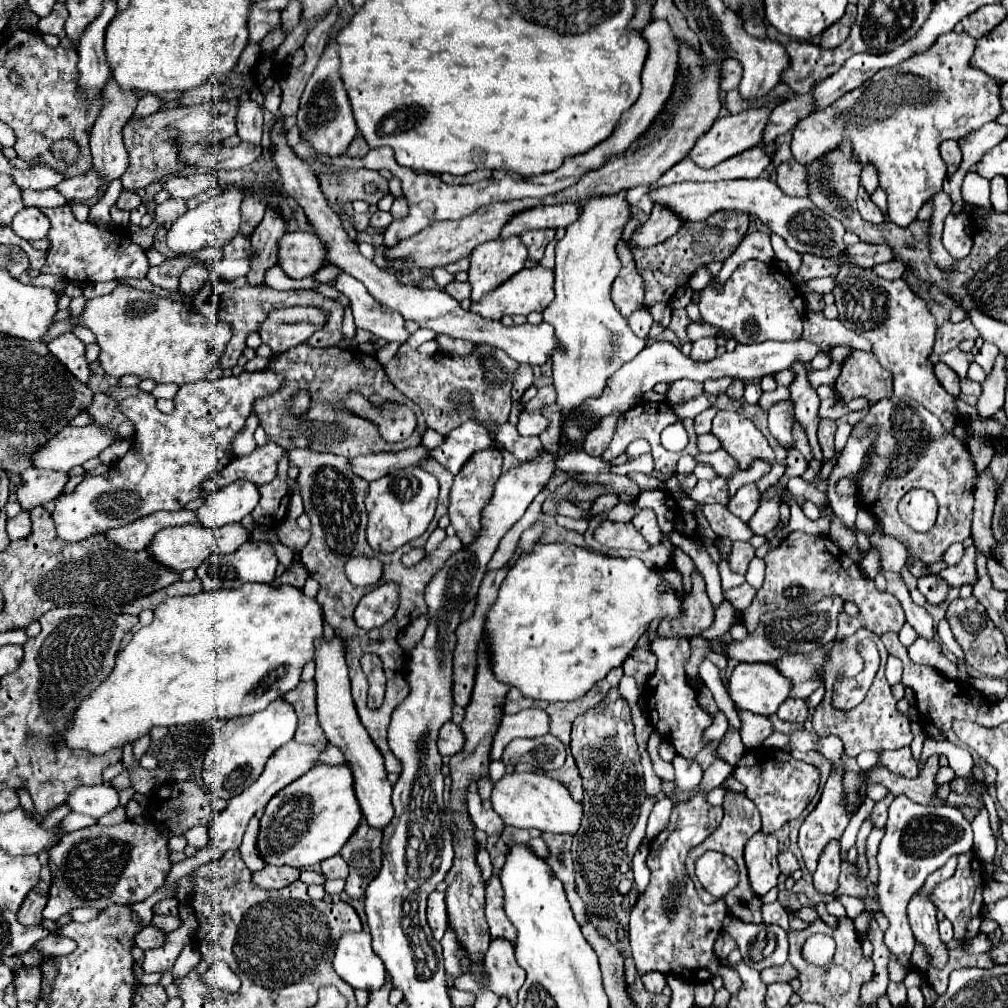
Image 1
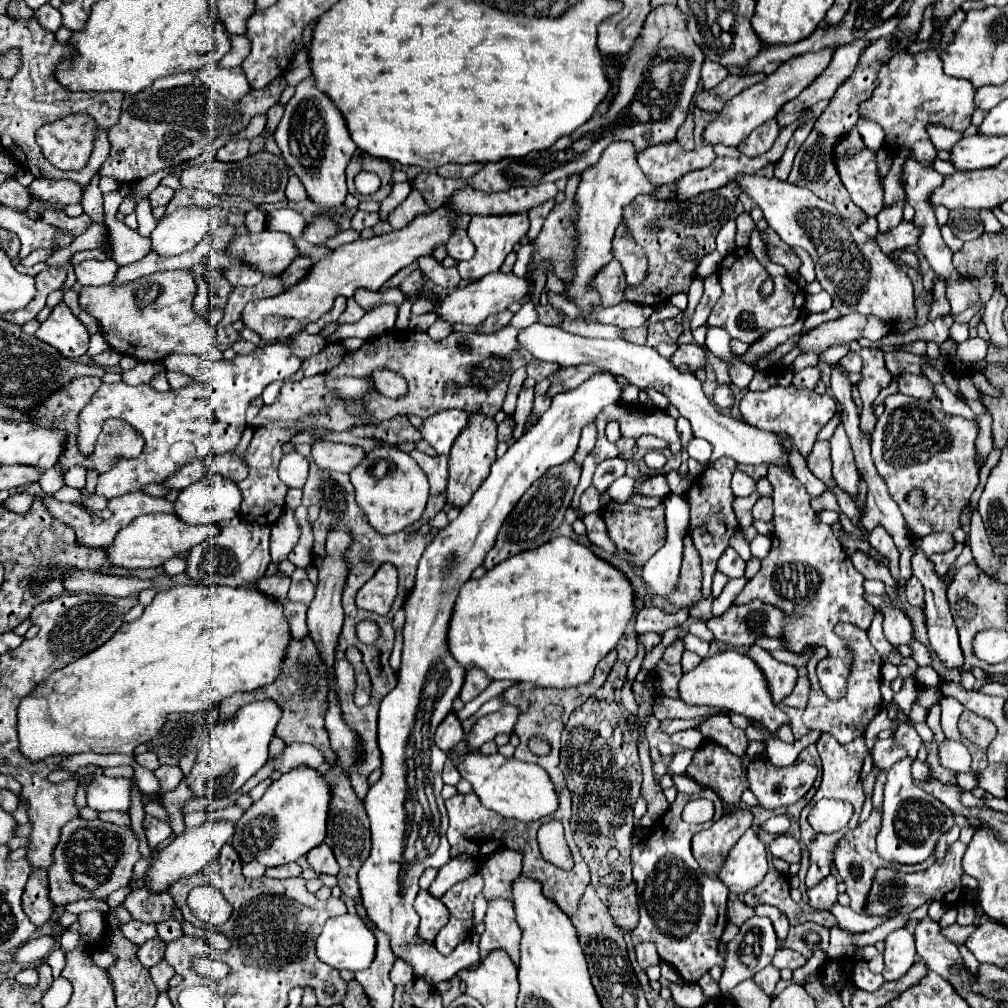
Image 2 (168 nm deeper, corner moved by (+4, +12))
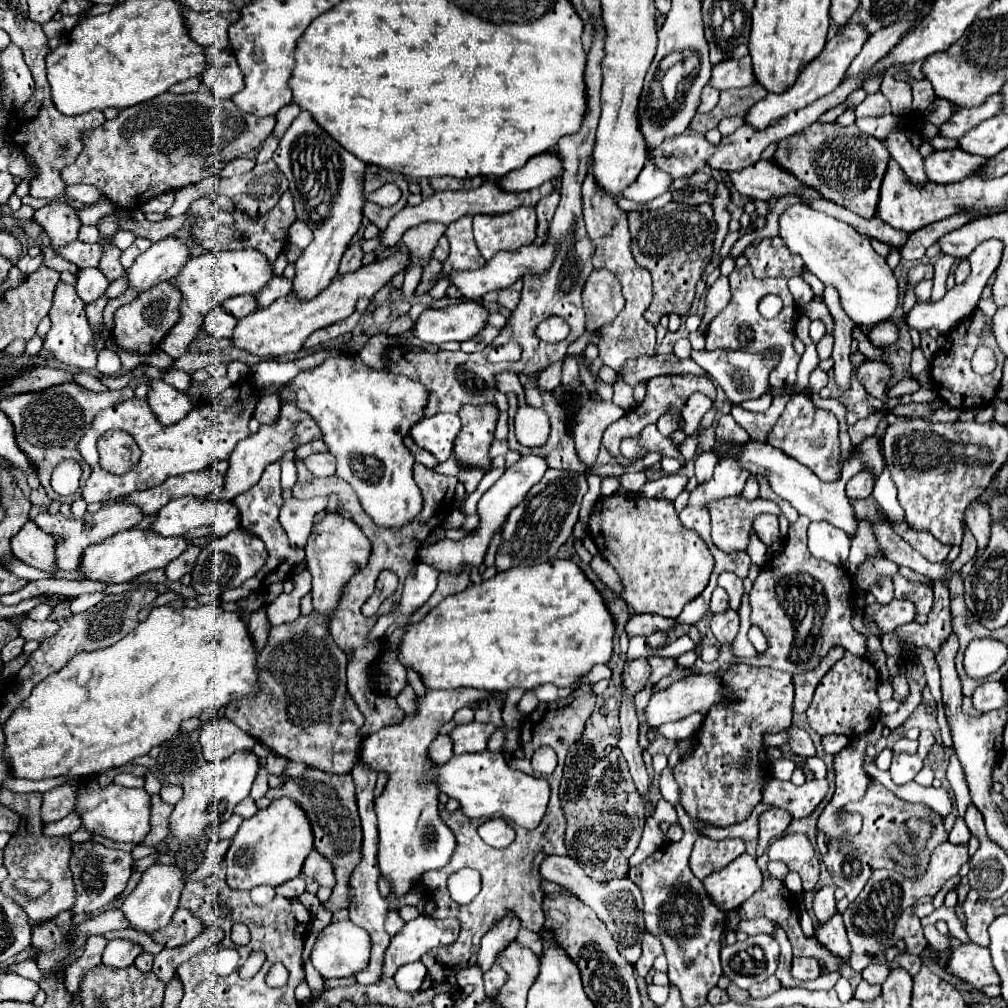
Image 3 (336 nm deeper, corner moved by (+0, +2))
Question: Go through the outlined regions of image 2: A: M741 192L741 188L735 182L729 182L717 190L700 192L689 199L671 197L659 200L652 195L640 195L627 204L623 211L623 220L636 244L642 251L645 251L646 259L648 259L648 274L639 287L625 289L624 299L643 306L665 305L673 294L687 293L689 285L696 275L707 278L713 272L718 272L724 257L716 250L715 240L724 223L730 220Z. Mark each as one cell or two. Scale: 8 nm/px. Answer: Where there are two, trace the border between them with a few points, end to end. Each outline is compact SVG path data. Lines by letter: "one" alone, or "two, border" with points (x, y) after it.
A: two, border (715, 250), (707, 253), (698, 262), (696, 265), (697, 274)

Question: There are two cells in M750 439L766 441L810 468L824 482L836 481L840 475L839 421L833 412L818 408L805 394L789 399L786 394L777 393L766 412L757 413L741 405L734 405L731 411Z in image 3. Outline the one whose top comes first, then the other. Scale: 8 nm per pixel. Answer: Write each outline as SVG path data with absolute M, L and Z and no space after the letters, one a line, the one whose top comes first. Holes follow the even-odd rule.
M777 393L771 401L771 407L766 412L757 413L747 410L741 405L732 407L732 415L754 441L766 441L766 435L770 432L770 427L774 426L779 416L783 413L787 401L790 400L786 394Z
M797 394L787 401L785 409L770 432L766 442L810 468L824 482L836 481L840 475L839 421L833 412L818 408L805 394Z

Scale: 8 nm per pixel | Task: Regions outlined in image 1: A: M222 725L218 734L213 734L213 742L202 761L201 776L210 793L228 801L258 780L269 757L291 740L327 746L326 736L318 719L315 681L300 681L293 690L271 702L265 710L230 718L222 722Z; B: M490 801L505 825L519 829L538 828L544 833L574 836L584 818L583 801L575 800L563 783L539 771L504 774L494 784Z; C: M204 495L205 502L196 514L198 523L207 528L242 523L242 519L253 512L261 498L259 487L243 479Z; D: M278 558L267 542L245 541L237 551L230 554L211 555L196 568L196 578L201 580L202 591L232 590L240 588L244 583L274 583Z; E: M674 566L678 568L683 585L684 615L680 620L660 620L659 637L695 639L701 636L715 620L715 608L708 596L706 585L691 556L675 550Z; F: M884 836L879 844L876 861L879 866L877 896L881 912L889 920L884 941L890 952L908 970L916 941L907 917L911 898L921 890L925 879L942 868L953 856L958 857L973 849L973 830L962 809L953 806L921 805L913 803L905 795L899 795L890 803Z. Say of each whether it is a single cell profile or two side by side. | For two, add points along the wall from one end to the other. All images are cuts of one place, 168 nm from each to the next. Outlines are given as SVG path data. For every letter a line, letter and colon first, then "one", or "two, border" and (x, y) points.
A: two, border (282, 698), (292, 706), (297, 717), (294, 738)
B: one
C: one
D: one
E: two, border (696, 571), (691, 576), (691, 589), (684, 597)
F: one

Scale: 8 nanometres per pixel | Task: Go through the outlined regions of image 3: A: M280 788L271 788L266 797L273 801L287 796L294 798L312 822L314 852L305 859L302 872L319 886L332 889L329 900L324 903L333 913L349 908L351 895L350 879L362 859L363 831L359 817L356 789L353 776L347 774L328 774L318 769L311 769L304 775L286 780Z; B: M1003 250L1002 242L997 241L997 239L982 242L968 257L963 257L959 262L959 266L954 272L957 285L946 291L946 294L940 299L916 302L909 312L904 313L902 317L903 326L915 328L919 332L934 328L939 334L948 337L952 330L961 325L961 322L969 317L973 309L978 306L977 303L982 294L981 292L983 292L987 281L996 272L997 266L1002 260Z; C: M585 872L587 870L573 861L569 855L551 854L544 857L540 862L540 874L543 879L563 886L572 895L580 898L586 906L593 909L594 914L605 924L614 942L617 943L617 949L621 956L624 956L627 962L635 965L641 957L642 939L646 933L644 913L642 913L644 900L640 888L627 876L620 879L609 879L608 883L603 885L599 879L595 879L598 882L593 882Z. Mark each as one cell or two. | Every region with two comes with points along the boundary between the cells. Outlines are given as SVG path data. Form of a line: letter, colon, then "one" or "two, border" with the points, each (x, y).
A: two, border (314, 850), (316, 849), (332, 866), (336, 881), (331, 888)
B: two, border (968, 257), (970, 265), (968, 275), (961, 283), (957, 284)
C: one

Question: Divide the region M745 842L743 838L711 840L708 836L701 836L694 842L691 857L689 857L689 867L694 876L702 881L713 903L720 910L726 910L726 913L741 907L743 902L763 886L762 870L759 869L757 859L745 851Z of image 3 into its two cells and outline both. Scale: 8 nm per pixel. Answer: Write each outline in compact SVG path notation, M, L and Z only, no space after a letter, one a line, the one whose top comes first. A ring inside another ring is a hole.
M701 836L694 842L689 867L694 876L704 880L709 874L725 868L735 858L746 851L743 838L724 838L724 840L711 840L708 836Z
M745 852L722 870L709 874L702 883L713 903L720 910L729 913L741 907L743 902L761 890L763 873L757 859Z

